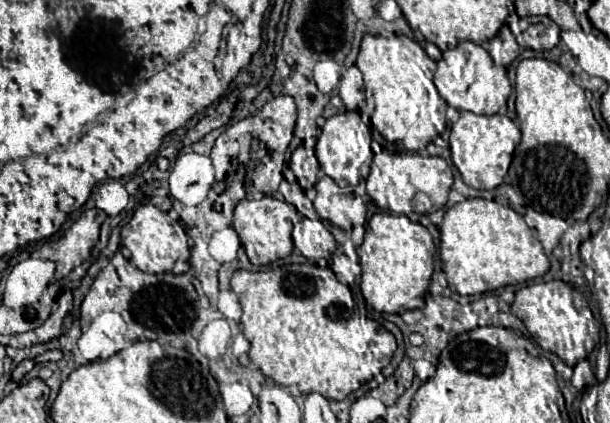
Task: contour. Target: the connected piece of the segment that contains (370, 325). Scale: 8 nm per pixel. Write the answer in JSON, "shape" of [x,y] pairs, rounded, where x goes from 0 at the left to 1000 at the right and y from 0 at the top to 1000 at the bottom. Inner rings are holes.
{"shape":[[[484,622],[448,641],[392,636],[379,655],[379,683],[389,693],[398,726],[395,773],[398,792],[411,811],[408,844],[454,910],[480,910],[493,929],[526,929],[536,943],[559,948],[572,929],[585,924],[589,905],[611,896],[628,868],[634,868],[651,825],[644,787],[638,787],[628,768],[602,749],[589,754],[572,678],[556,669],[536,626]]]}

